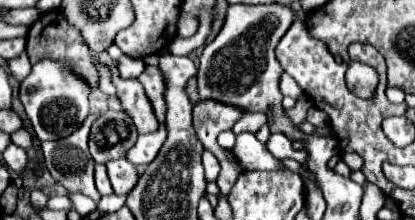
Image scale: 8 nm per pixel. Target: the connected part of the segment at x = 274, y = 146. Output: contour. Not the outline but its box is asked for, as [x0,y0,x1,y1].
[266,134,308,164]

